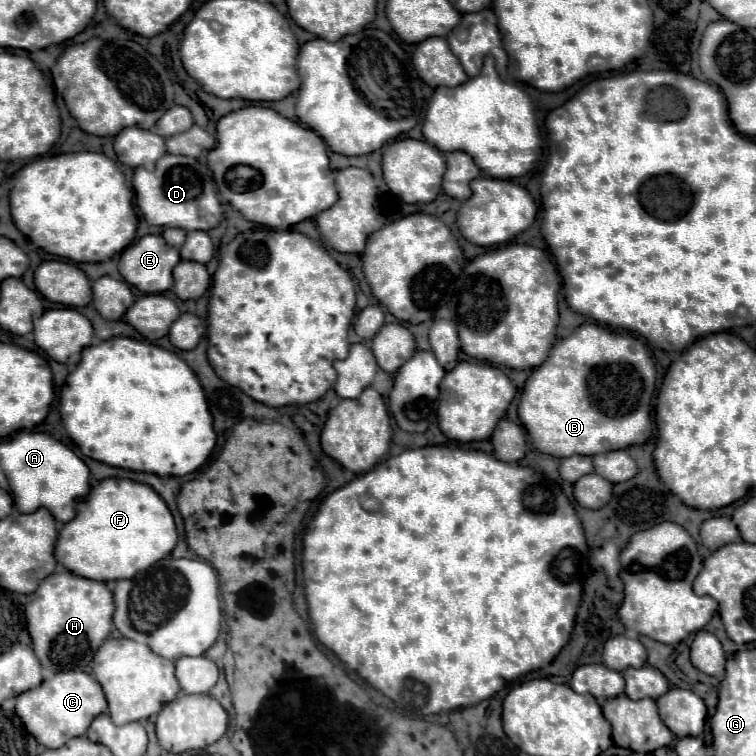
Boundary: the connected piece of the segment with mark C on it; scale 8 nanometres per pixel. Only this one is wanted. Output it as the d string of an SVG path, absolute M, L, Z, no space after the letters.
M62 671L52 679L46 679L40 687L24 691L16 697L16 715L24 721L28 733L32 733L38 745L48 749L56 749L70 741L72 737L80 737L86 733L88 725L100 713L106 713L104 691L100 683L92 679L84 671Z

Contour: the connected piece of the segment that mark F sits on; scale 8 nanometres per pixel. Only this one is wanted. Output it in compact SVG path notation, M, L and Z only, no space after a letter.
M108 477L102 479L96 487L92 487L84 499L76 501L76 517L62 527L54 547L54 557L70 573L106 583L124 577L135 577L147 570L148 565L154 565L156 561L164 559L174 549L177 541L174 517L166 503L162 501L162 497L150 485L120 477Z

